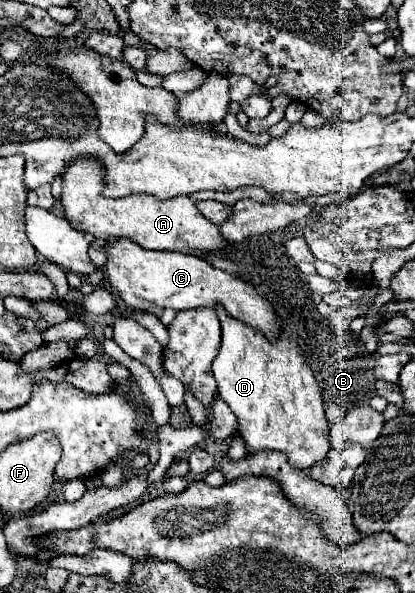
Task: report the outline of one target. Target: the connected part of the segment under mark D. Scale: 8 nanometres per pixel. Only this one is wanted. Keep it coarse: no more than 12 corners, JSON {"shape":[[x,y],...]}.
{"shape":[[215,308],[217,394],[247,454],[307,470],[329,452],[297,342]]}

